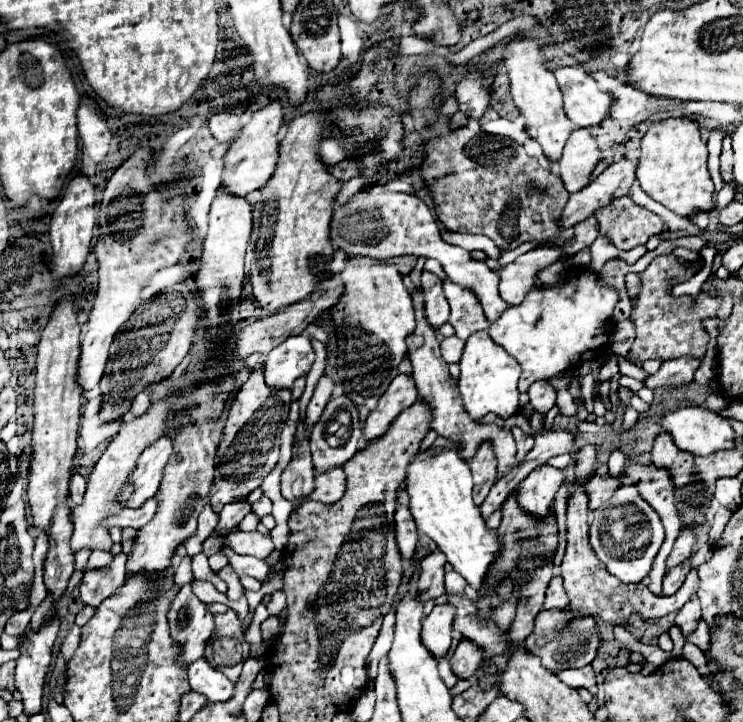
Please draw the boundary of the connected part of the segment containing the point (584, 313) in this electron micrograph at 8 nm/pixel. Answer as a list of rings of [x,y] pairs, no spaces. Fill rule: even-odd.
[[[574,267],[566,275],[564,283],[558,283],[556,287],[538,285],[538,287],[534,287],[534,291],[530,291],[526,295],[526,299],[520,305],[506,309],[504,315],[500,315],[500,319],[490,325],[488,333],[494,339],[494,343],[498,343],[510,357],[514,357],[522,365],[522,377],[518,383],[520,393],[528,391],[528,387],[538,379],[548,381],[548,379],[556,377],[558,373],[572,369],[574,365],[580,363],[584,353],[606,347],[610,343],[610,331],[612,331],[608,327],[608,323],[612,323],[612,313],[614,313],[618,299],[620,299],[618,291],[610,283],[602,281],[592,269]]]

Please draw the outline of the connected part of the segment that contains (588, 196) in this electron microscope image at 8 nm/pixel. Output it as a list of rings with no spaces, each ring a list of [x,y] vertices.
[[[620,159],[612,163],[602,175],[598,175],[586,189],[572,193],[562,215],[558,217],[558,225],[568,229],[576,223],[594,215],[600,207],[606,207],[616,197],[628,195],[634,179],[636,179],[638,161]]]

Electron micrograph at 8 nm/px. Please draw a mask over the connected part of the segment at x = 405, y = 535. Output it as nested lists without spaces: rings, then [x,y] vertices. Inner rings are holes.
[[[404,505],[396,507],[394,515],[394,525],[396,525],[396,543],[402,559],[412,559],[418,543],[418,533],[416,533],[416,523],[410,515],[410,509]]]

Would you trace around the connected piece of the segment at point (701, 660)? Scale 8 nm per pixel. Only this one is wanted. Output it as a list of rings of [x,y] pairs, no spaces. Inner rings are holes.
[[[686,643],[686,645],[684,645],[682,657],[688,659],[692,665],[696,665],[696,669],[698,669],[702,675],[712,675],[710,669],[708,669],[708,661],[706,661],[704,653],[702,653],[694,643]]]

